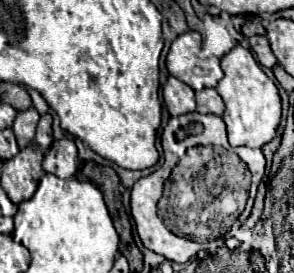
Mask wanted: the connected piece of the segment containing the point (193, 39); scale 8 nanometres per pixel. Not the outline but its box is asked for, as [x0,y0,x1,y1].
[166,31,224,91]

